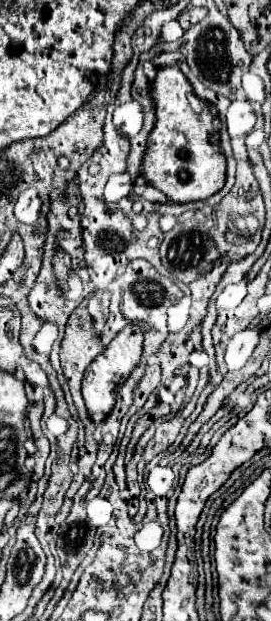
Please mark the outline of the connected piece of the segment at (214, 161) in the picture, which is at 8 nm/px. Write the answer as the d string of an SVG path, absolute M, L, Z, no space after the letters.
M177 66L157 70L151 82L155 104L155 126L147 138L143 156L143 176L173 202L205 200L225 184L225 156L211 144L213 124L209 104L193 94L191 82Z

